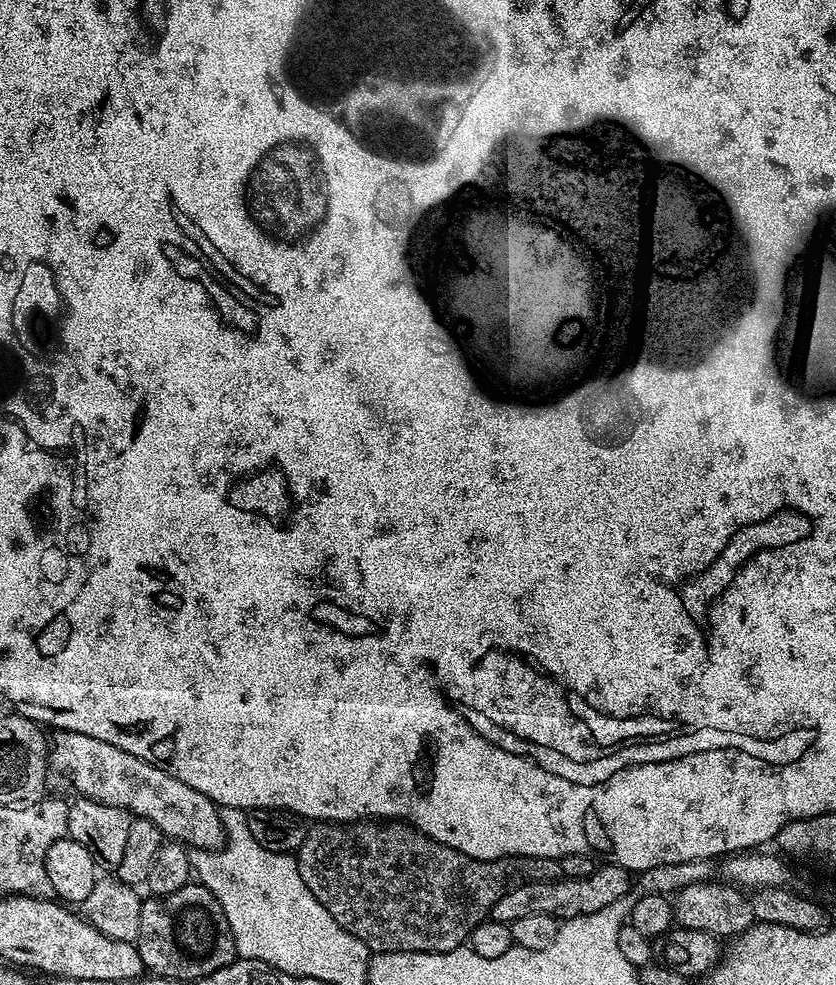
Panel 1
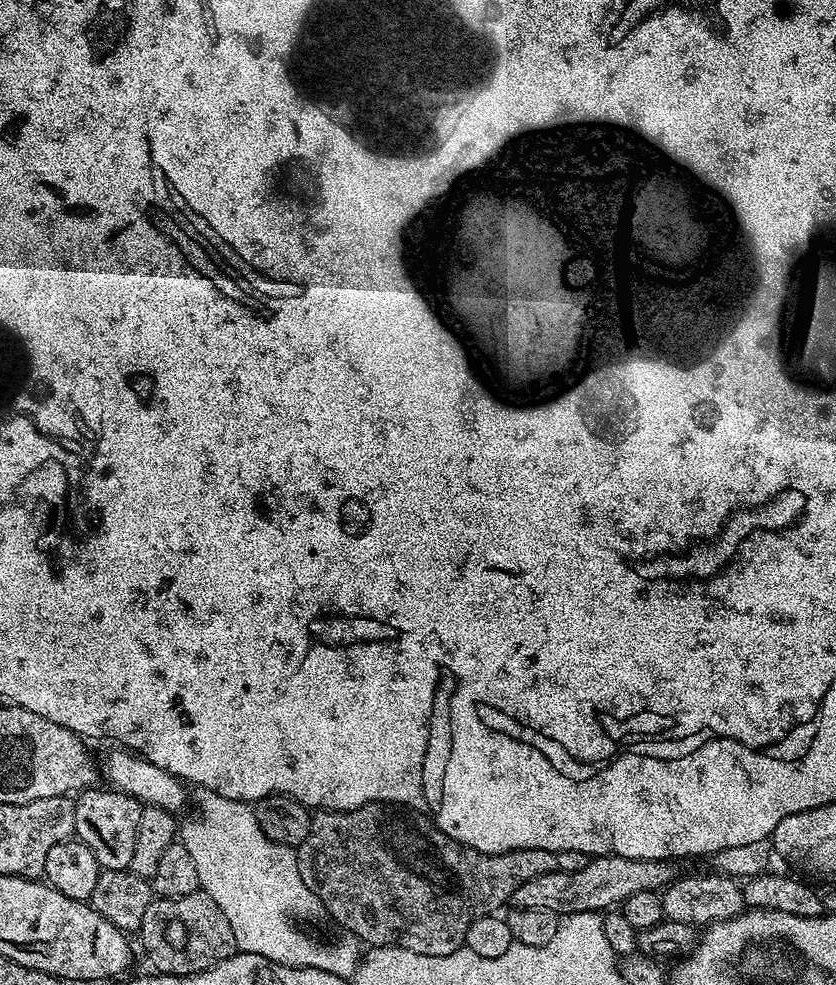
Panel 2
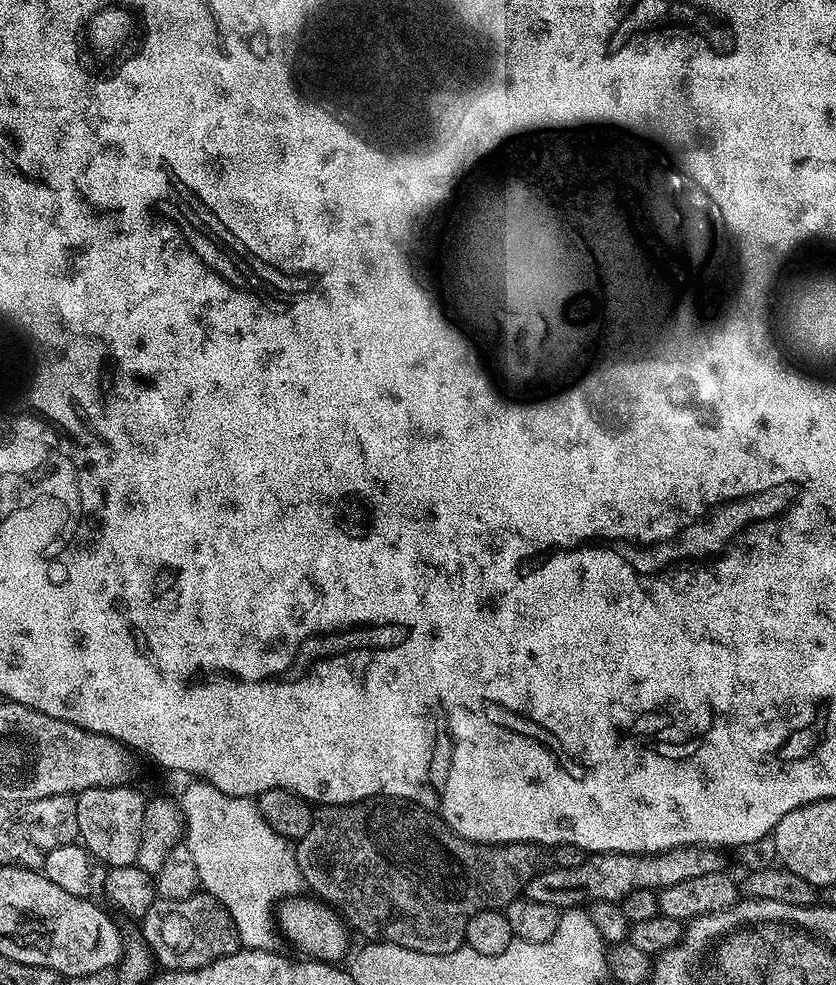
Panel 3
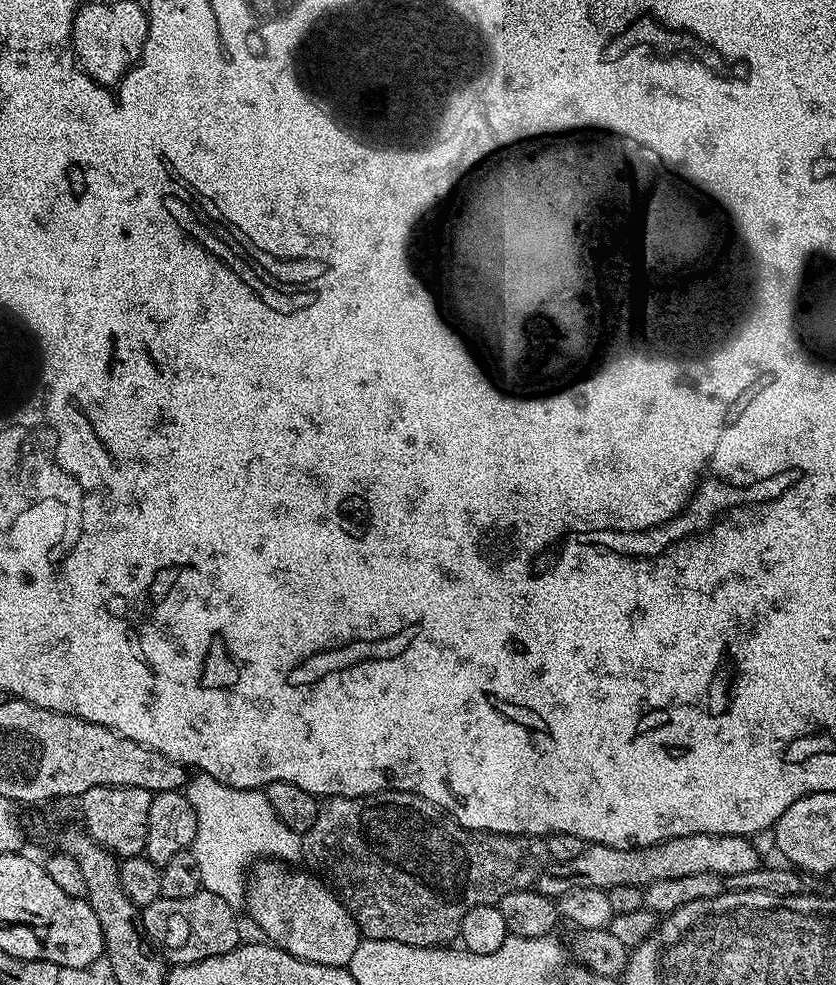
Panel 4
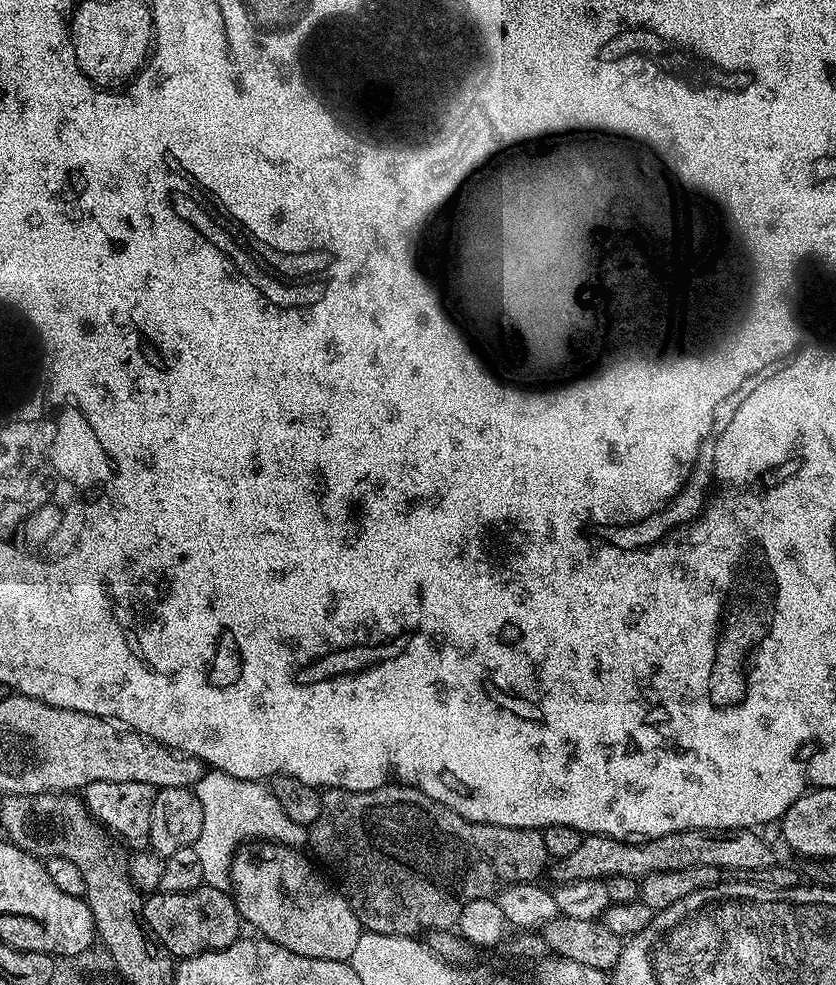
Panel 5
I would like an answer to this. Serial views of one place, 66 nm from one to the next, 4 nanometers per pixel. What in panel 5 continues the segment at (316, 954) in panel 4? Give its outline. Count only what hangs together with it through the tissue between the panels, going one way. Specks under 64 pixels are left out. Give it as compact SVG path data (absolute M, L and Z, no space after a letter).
M252 842L237 851L232 857L230 892L241 921L257 928L263 939L273 940L294 954L351 961L362 931L358 918L348 897L337 889L336 893L316 873L317 865L302 853L300 848L275 842Z

